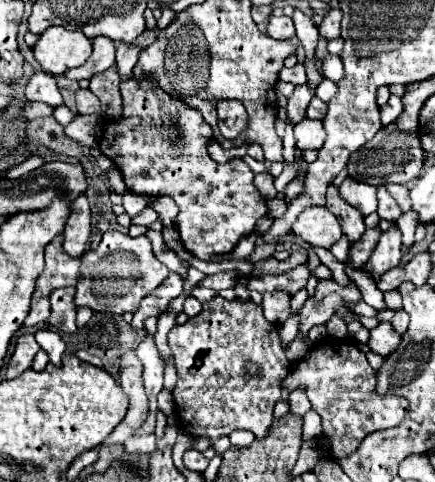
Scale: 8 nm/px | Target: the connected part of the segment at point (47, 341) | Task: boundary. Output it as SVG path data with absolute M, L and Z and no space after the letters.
M42 328L36 332L36 342L40 344L40 348L50 356L50 362L54 366L62 366L62 354L66 350L66 344L62 342L60 334L56 334L54 330Z

